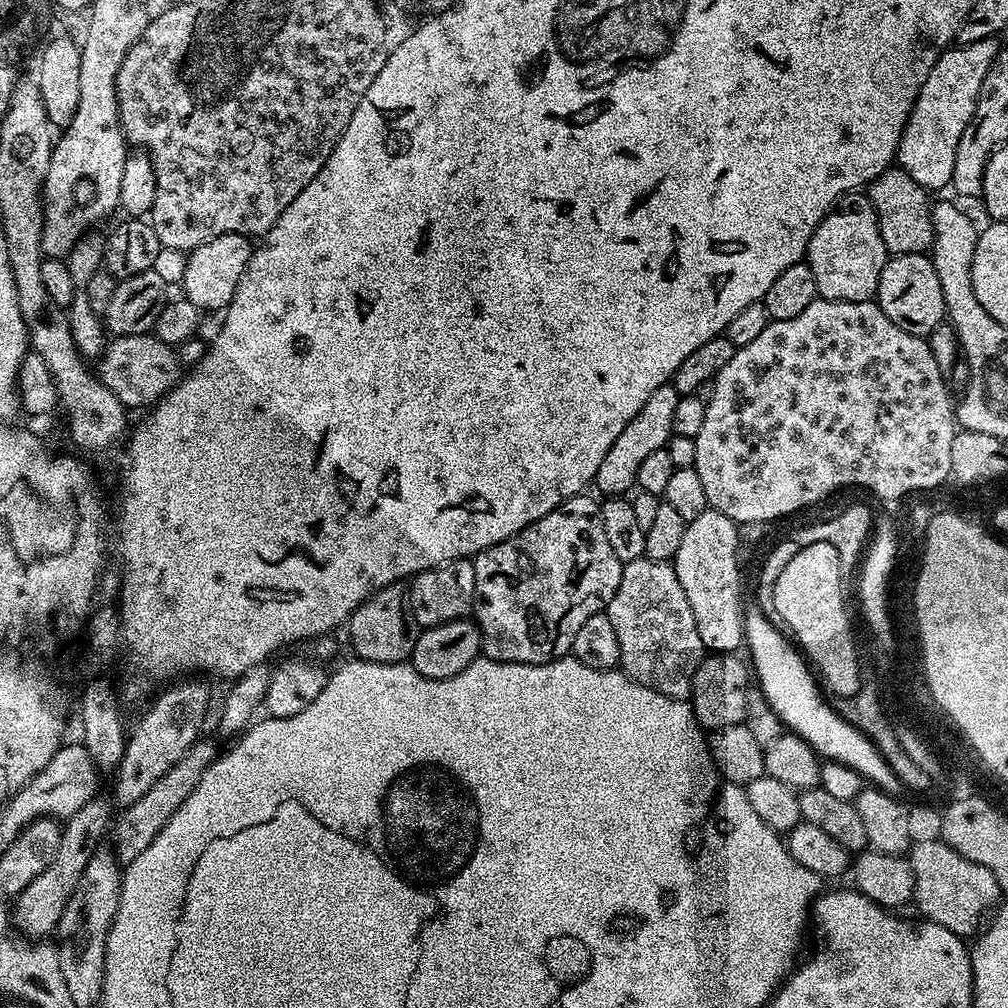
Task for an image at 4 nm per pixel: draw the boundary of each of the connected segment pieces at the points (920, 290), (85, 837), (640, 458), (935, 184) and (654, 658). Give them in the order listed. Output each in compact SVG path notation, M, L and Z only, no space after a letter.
M923 252L889 258L878 278L874 300L886 314L886 318L890 318L894 326L906 330L906 334L931 337L946 318L938 270L934 270L931 255Z
M95 798L86 802L81 809L67 818L60 834L57 852L52 860L15 897L16 924L26 935L48 938L51 932L53 935L59 929L62 910L66 910L66 902L78 886L93 852L98 848L92 828L102 828L106 824L108 808L100 800Z
M671 383L664 384L654 390L654 394L650 394L650 399L646 401L646 406L642 406L642 410L638 410L638 414L630 418L630 426L626 426L626 430L618 434L618 439L614 441L614 446L610 446L602 466L598 466L594 488L601 492L601 497L620 498L637 487L639 467L650 454L654 454L654 450L665 447L673 437L674 410L680 397L680 393L675 392Z
M987 36L978 42L960 44L953 47L950 54L945 54L936 59L936 66L930 70L928 80L922 82L922 86L916 95L916 101L912 103L912 109L908 115L908 121L900 135L901 143L896 147L896 160L902 162L906 174L914 178L925 190L951 185L952 167L954 166L954 154L958 154L958 142L962 130L966 130L968 121L973 120L976 109L976 98L982 90L982 78L986 78L986 70L994 62L995 56L1000 53L1001 41L995 36Z
M647 558L627 561L618 590L614 598L610 598L606 611L618 638L619 667L624 675L650 690L658 690L658 694L666 694L675 700L688 700L692 694L692 679L706 655L706 649L702 638L698 638L694 610L690 610L690 602L686 602L686 590L682 590L682 582L678 582L675 567L662 560Z

